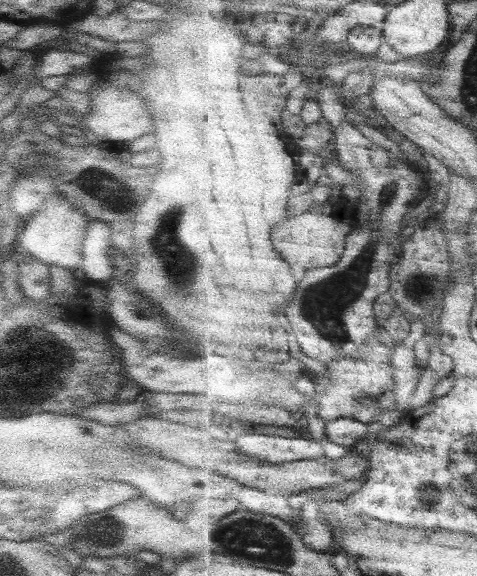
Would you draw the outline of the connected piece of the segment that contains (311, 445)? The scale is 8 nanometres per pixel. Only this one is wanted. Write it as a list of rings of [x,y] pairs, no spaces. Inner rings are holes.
[[[244,433],[244,437],[236,440],[239,452],[251,458],[281,464],[291,461],[308,459],[318,460],[327,456],[323,451],[323,445],[312,439],[289,438],[270,435],[256,435],[256,433]]]

